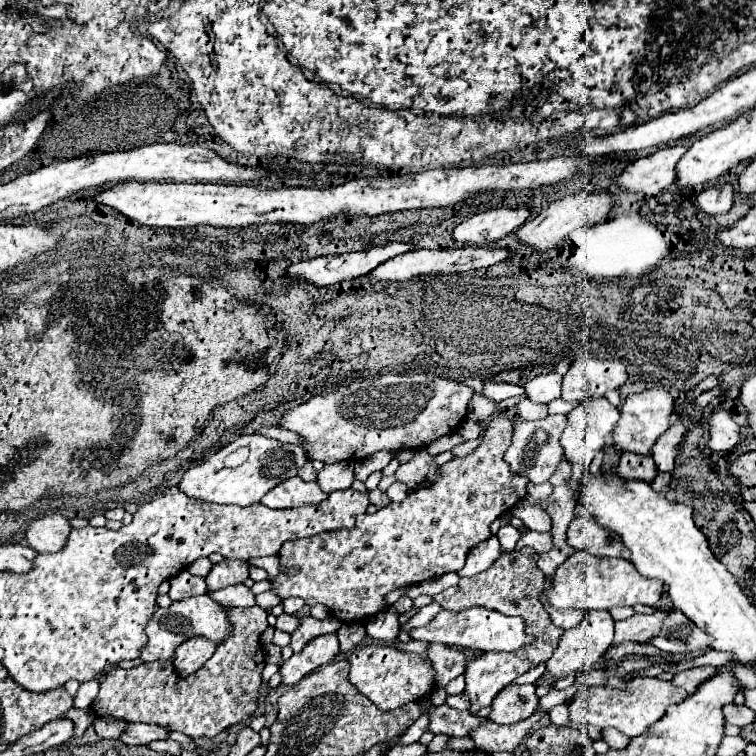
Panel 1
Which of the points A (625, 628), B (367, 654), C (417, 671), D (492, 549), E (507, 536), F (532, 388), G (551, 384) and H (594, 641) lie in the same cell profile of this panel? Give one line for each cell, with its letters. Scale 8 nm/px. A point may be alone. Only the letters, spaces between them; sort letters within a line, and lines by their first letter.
A
B C
D
E
F G
H

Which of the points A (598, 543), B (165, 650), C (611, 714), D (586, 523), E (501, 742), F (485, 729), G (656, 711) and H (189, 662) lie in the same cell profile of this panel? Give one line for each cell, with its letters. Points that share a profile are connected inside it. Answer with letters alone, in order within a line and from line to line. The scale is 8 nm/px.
A D
B
C G
E F
H

